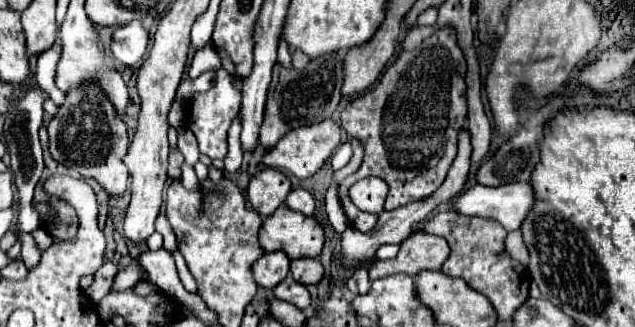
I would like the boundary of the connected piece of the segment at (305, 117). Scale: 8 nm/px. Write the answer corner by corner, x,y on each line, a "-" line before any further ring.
321,55
315,61
309,61
309,65
303,71
297,69
285,69
283,65
273,67
273,81
269,87
267,103
265,103
265,119
259,131
259,143
265,151
275,147
275,143
289,131
325,121
333,115
341,101
341,79
343,79
343,55

